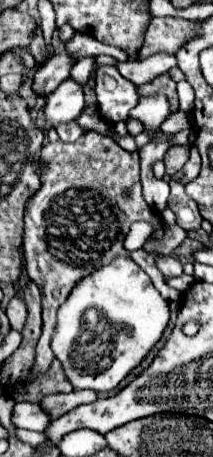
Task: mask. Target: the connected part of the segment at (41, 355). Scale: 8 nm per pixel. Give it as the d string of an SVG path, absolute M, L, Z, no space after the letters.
M89 129L75 143L45 145L39 161L43 165L37 171L41 187L27 199L23 235L25 267L29 279L39 285L42 295L43 324L33 365L35 375L47 373L55 359L51 339L55 335L59 307L83 277L109 265L115 257L131 257L151 277L163 299L179 301L179 297L183 297L183 291L169 287L159 273L155 265L157 253L147 253L145 249L127 251L123 245L131 223L147 221L157 225L157 211L147 205L141 195L137 153L129 153L111 137Z

